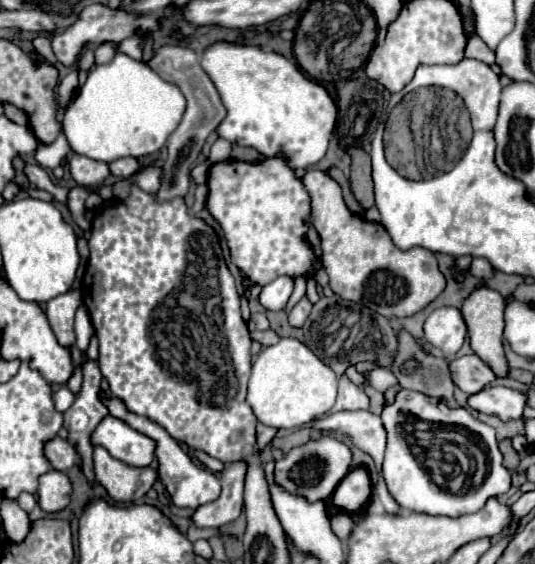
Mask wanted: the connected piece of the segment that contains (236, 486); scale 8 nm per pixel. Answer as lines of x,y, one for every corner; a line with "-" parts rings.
233,463
227,465
221,473
223,491
217,501
201,505
193,515
191,523
195,527
223,527
235,521
243,511
243,481
245,481
245,465

